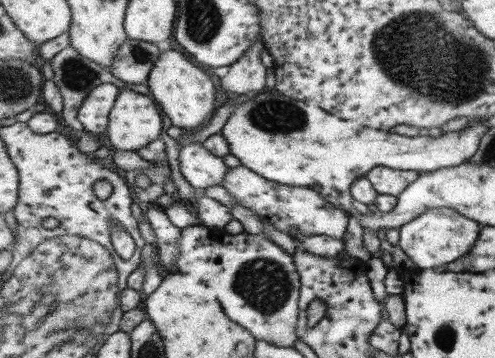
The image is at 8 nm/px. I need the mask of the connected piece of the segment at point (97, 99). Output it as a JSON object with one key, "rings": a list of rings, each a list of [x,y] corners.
{"rings":[[[102,84],[95,87],[80,108],[79,120],[85,131],[95,134],[107,132],[110,114],[120,98],[120,88],[116,84]]]}

